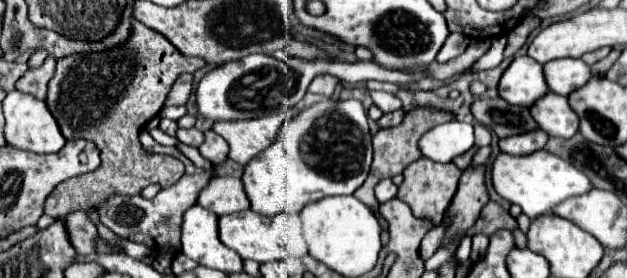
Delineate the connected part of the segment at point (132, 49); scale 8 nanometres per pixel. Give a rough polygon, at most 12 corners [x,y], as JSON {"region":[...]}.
{"region":[[134,21],[106,53],[56,63],[46,105],[102,165],[46,201],[60,219],[112,195],[172,187],[142,127],[204,61]]}

